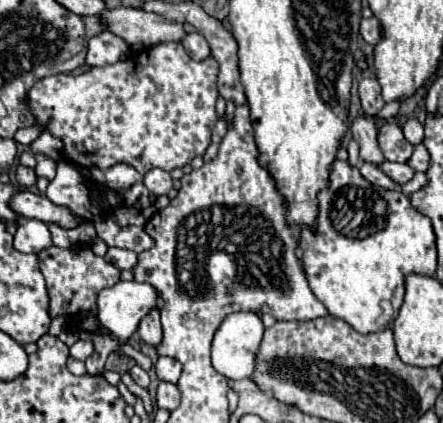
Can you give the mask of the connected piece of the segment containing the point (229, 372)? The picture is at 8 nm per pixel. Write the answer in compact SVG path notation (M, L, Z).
M238 311L238 313L228 315L222 321L222 325L216 331L214 341L212 341L212 365L214 365L214 369L220 375L224 375L226 379L234 379L234 381L252 377L256 353L258 353L258 347L262 341L262 333L264 333L264 327L262 327L262 321L258 315L246 313L246 311Z

